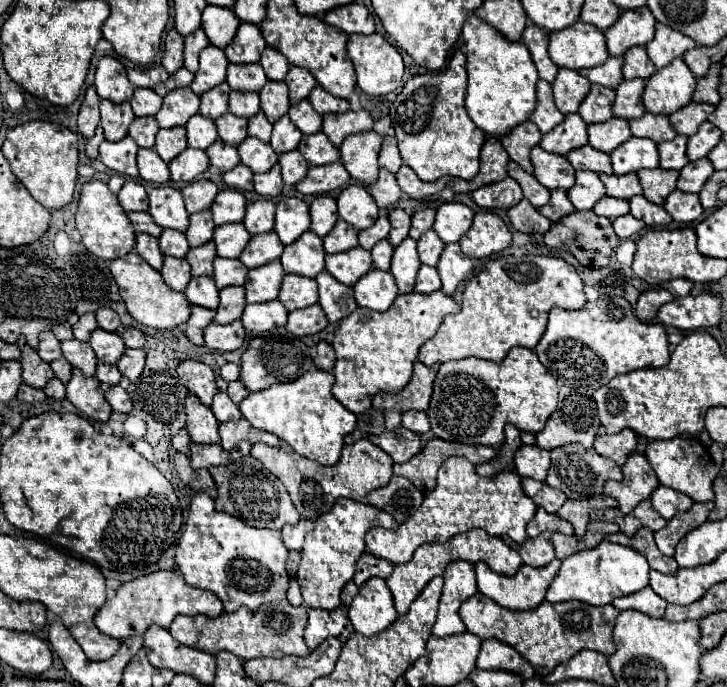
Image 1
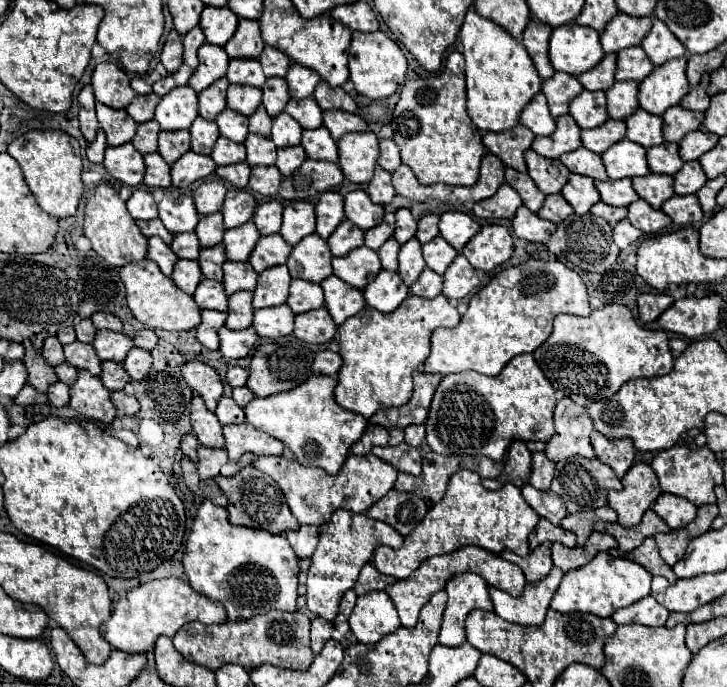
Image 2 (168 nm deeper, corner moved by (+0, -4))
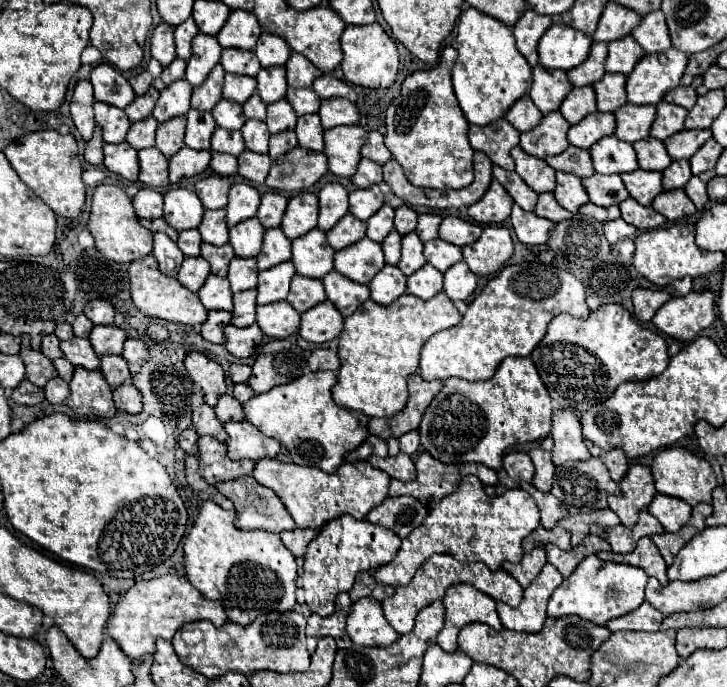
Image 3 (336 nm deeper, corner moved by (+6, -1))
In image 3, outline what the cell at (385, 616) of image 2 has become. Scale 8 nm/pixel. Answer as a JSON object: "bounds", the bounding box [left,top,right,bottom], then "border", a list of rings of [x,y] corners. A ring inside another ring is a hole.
{"bounds":[347,600,399,646],"border":[[[357,600],[347,616],[347,634],[357,646],[391,646],[399,634],[385,620],[377,600]]]}

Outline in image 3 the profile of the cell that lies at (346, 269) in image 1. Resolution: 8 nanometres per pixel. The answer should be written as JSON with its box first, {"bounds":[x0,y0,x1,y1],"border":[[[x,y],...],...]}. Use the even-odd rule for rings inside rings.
{"bounds":[335,238,385,284],"border":[[[363,238],[335,254],[335,270],[359,284],[369,284],[385,266],[379,242]]]}

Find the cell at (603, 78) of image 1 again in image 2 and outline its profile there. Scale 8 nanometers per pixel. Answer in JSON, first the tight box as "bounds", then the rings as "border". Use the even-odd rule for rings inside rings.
{"bounds":[577,53,617,91],"border":[[[615,53],[605,55],[597,67],[593,67],[587,73],[581,73],[577,79],[587,91],[607,91],[615,83],[613,79],[615,65],[617,65],[617,55]]]}

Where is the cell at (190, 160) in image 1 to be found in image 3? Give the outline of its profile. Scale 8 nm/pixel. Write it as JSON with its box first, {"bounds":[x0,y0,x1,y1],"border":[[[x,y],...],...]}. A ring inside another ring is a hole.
{"bounds":[169,146,211,184],"border":[[[183,146],[175,156],[169,158],[169,180],[171,184],[181,182],[183,178],[191,178],[201,174],[211,160],[211,152],[207,150],[191,150]]]}

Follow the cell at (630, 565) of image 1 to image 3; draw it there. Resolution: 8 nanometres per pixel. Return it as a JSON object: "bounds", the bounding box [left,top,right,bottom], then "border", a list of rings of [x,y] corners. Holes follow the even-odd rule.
{"bounds":[547,556,647,626],"border":[[[587,556],[575,572],[561,582],[561,586],[551,594],[547,614],[551,618],[563,618],[563,616],[579,616],[583,620],[589,620],[593,624],[605,626],[609,620],[625,616],[639,608],[639,604],[645,600],[645,586],[647,586],[645,572],[641,568],[633,568],[627,564],[613,564],[603,562],[597,556]]]}

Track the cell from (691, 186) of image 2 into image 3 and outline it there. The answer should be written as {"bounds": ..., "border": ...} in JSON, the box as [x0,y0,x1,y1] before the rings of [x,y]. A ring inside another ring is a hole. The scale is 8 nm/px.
{"bounds":[663,160,693,190],"border":[[[675,160],[675,162],[671,162],[669,168],[663,170],[663,188],[665,190],[683,188],[691,176],[693,174],[689,168],[689,160]]]}

